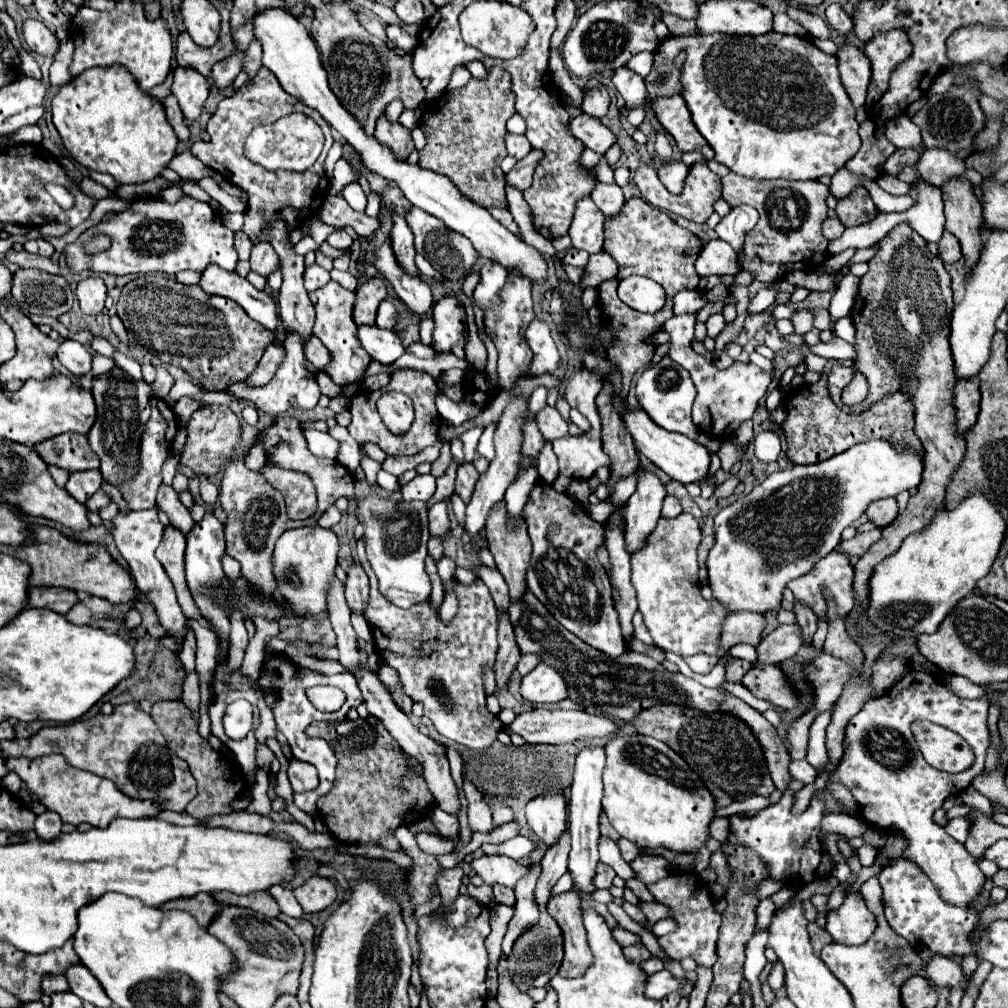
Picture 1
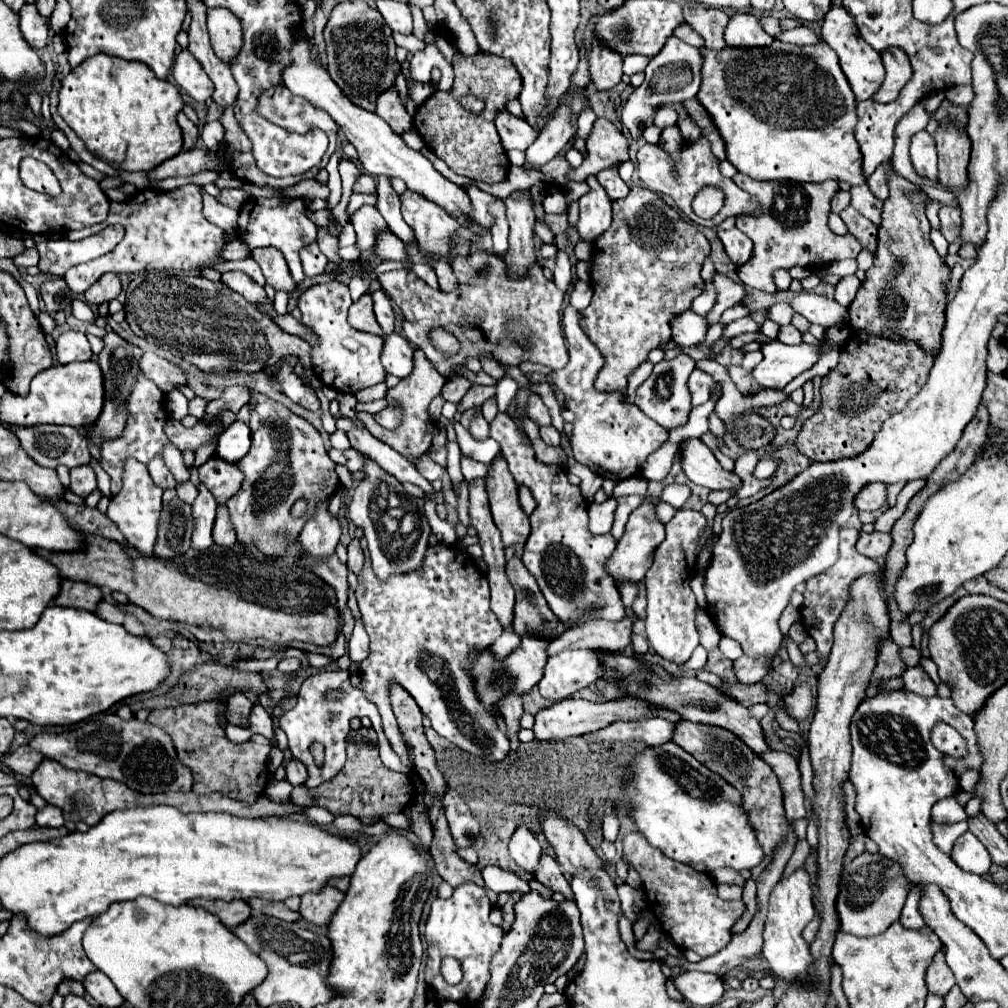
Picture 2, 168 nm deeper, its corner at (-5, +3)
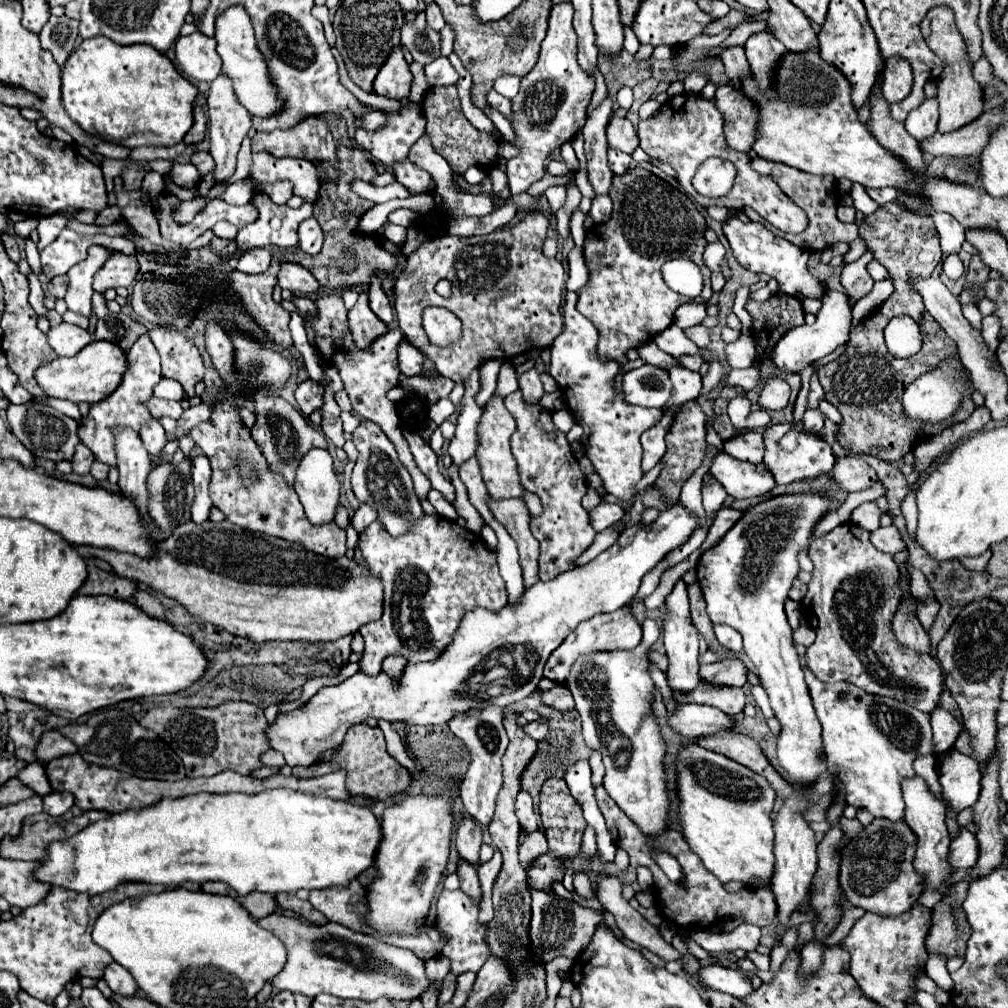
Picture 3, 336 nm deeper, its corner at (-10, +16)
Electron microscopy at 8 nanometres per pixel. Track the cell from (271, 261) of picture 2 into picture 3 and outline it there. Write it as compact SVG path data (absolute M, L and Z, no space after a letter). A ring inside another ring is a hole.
M281 264L281 270L279 270L279 286L281 288L287 288L291 292L297 292L297 294L313 294L313 292L321 292L321 286L319 282L313 278L313 274L299 266L299 264Z

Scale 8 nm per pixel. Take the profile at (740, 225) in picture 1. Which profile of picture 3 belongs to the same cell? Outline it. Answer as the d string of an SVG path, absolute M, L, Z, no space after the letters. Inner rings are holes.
M731 218L727 224L723 224L723 233L728 240L730 248L736 260L751 272L765 272L771 278L775 278L781 284L783 294L803 294L807 298L823 298L825 288L823 284L809 274L807 270L807 260L809 252L797 248L795 244L787 242L785 238L779 238L771 234L763 224L759 222L741 222L739 218Z

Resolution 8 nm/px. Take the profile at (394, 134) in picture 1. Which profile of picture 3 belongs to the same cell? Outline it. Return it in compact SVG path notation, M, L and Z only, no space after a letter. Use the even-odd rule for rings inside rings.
M401 46L393 48L391 56L387 56L385 64L381 66L381 72L377 74L373 88L377 94L387 98L407 98L411 88L411 70L409 64L403 58Z

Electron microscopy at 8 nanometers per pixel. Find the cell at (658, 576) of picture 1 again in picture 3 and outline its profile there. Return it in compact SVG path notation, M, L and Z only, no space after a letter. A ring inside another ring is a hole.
M679 580L673 588L673 592L665 600L665 612L663 612L663 636L665 636L665 650L669 658L667 668L667 682L675 692L693 692L699 686L699 634L691 622L689 614L689 596L687 586L683 580Z

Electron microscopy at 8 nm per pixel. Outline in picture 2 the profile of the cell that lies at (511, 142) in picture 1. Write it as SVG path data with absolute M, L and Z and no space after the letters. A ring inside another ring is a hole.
M506 109L498 113L496 129L498 129L498 135L500 135L506 151L510 151L510 149L526 151L538 137L536 129L532 129L524 119L510 115Z

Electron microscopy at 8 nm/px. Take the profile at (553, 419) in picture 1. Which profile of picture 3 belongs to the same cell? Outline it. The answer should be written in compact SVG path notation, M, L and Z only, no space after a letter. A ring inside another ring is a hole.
M531 368L519 376L519 390L527 404L537 404L539 398L545 394L539 372L535 368Z

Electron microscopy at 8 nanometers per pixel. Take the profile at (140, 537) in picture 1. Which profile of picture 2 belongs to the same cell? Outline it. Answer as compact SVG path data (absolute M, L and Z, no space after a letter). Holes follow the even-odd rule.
M128 459L124 467L124 487L118 495L110 499L106 515L118 525L118 529L126 537L126 543L132 545L144 557L154 557L160 509L162 509L162 491L150 479L146 465L142 465L136 459Z

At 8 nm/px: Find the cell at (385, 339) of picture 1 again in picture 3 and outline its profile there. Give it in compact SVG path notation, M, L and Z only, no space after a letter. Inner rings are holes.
M405 340L399 346L399 368L407 378L419 376L423 372L423 354L409 346Z

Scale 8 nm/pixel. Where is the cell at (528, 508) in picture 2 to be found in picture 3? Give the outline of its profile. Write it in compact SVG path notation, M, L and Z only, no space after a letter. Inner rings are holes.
M487 496L487 506L491 508L493 516L497 522L501 522L507 532L511 534L511 538L517 542L519 546L519 554L521 554L521 566L523 566L523 578L525 578L525 586L533 586L535 582L539 582L539 566L537 566L537 558L539 558L539 544L533 538L531 530L529 530L529 510L525 506L525 502L521 498L509 498L509 500L493 500L491 496Z

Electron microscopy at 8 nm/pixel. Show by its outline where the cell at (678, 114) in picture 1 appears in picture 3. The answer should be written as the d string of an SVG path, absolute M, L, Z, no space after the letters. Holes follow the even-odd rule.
M719 86L717 94L717 108L725 116L725 136L727 144L733 150L751 152L755 130L757 130L757 116L759 108L735 86Z

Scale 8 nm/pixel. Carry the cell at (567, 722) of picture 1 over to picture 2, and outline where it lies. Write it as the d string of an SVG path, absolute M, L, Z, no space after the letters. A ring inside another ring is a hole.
M652 717L642 721L614 721L604 729L578 735L588 743L614 743L614 741L644 741L646 745L662 745L672 739L674 725L666 719Z

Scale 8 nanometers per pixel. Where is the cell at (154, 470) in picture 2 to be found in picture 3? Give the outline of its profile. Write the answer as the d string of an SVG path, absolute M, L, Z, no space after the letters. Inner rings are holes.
M149 420L149 424L145 424L145 428L141 428L139 434L141 434L141 440L149 454L159 454L161 448L167 444L165 430L159 424L159 420Z

